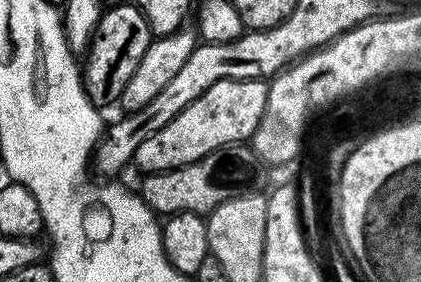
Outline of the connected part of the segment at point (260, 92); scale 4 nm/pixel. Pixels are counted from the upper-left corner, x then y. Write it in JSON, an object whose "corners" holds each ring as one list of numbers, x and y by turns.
{"corners":[[263,80,257,81,221,81,216,83,200,99,196,99,183,113,178,116,169,129,162,129,152,139,148,139,138,148,136,165,142,169,150,169,154,161,159,161,160,166,170,167,175,164,174,160,186,149,186,161,195,163,202,158,211,156,219,151,225,150,225,145,234,145,237,141,249,142,257,132,262,122,262,116,266,110,267,84]]}

